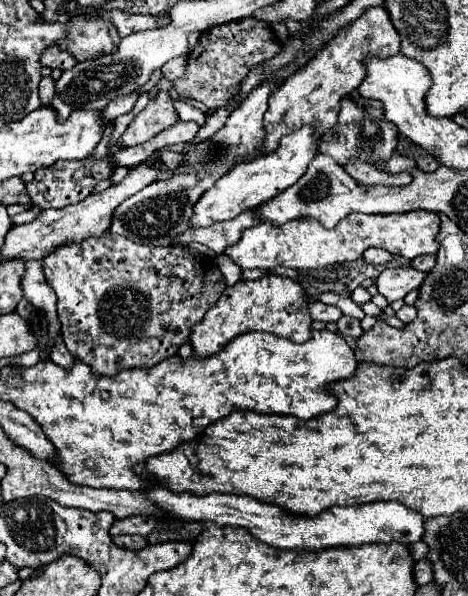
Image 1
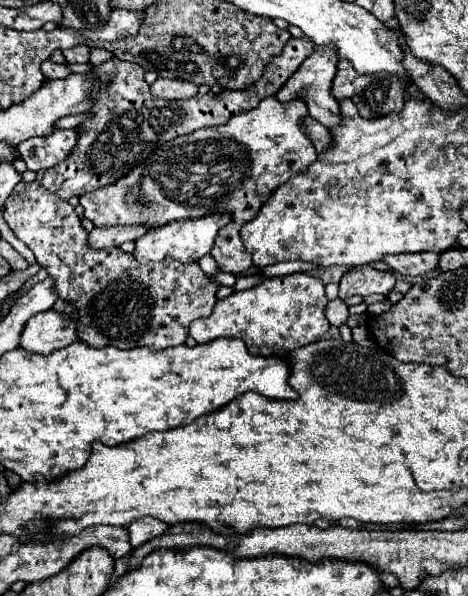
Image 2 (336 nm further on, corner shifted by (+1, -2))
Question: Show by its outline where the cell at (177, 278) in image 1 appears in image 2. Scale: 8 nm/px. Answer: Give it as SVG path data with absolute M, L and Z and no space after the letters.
M19 183L13 189L13 195L5 203L5 221L37 257L37 263L47 271L53 279L53 289L59 299L75 305L79 313L77 321L77 337L89 347L107 347L113 345L117 349L135 349L135 347L153 347L163 349L169 345L183 343L187 337L187 329L193 319L207 317L213 311L217 301L219 285L201 271L199 263L181 265L181 261L173 261L171 257L159 263L139 263L133 253L125 253L119 247L109 249L89 249L87 237L89 233L81 225L75 209L61 197L49 193L43 185Z

